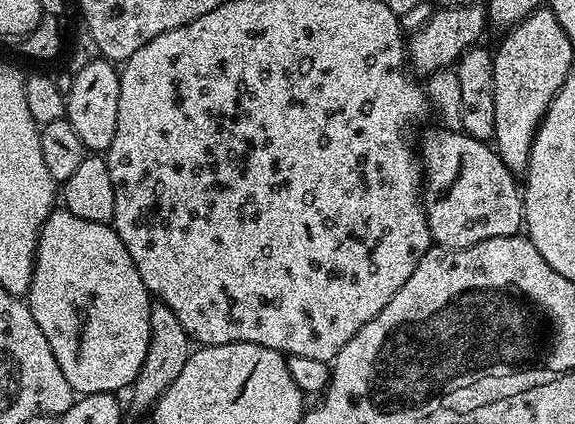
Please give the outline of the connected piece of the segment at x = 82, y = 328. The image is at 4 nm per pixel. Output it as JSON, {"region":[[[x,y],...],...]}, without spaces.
{"region":[[[62,207],[52,209],[39,232],[33,279],[25,300],[33,319],[37,319],[37,327],[41,327],[41,335],[45,335],[49,347],[53,347],[53,359],[57,359],[61,375],[69,379],[69,387],[76,394],[118,394],[119,389],[126,390],[135,384],[149,351],[149,311],[153,298],[141,275],[137,275],[137,267],[129,251],[125,251],[125,243],[121,243],[110,224],[80,219]]]}

